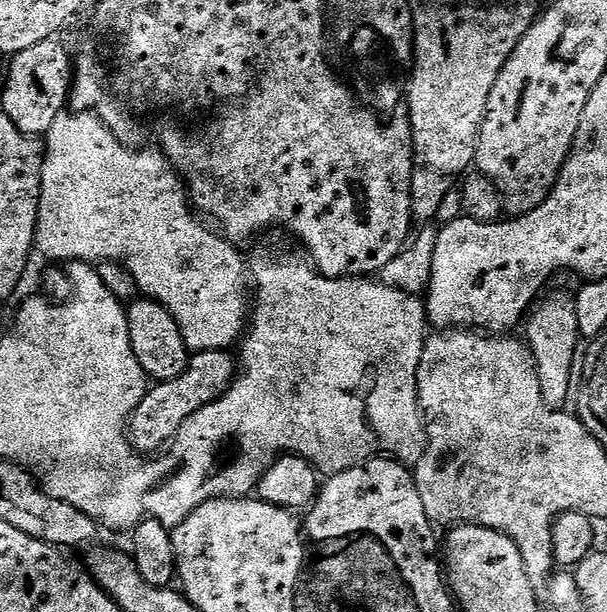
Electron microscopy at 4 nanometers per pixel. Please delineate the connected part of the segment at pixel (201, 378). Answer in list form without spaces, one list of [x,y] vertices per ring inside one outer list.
[[[225,350],[194,352],[189,357],[187,370],[183,370],[179,378],[154,383],[153,389],[142,400],[136,401],[127,420],[127,435],[138,453],[160,453],[166,445],[178,439],[182,424],[187,423],[199,410],[210,407],[225,395],[225,391],[233,385],[235,379],[235,360],[233,368],[233,360],[229,355]]]

